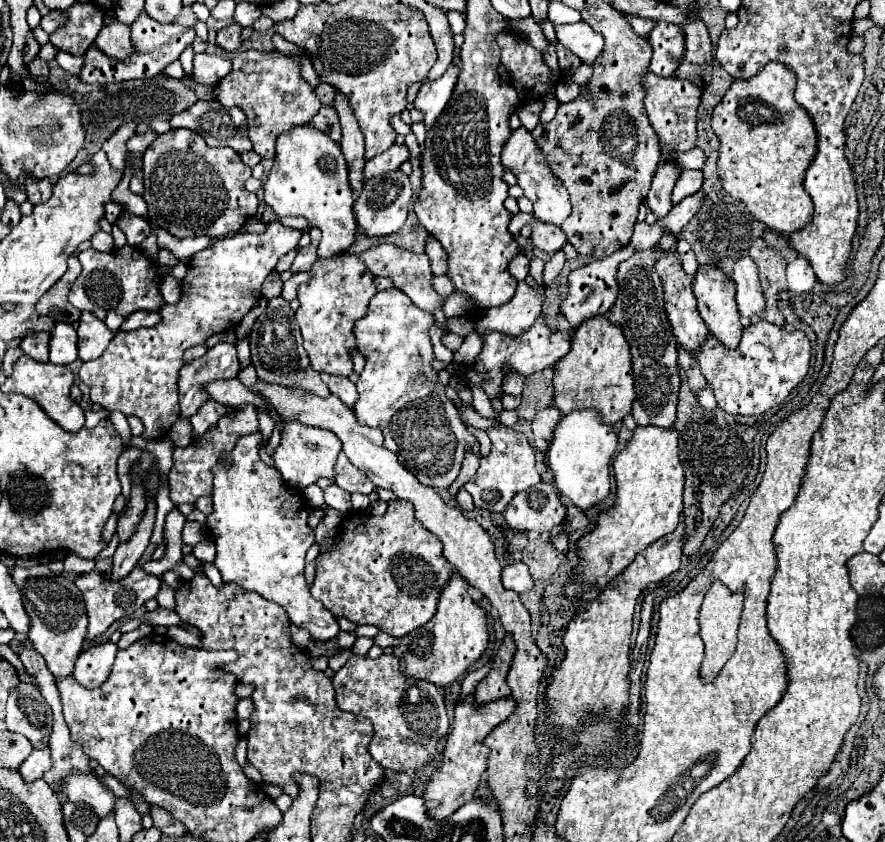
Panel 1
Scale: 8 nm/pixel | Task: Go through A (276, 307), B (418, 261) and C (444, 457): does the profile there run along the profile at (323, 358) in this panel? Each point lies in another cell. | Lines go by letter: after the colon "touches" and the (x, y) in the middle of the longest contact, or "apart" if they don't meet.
A: touches (302, 344)
B: touches (365, 266)
C: touches (361, 317)

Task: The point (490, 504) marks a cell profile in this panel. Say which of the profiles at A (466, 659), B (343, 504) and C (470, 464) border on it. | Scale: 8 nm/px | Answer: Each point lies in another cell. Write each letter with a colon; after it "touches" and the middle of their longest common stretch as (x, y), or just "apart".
A: apart
B: apart
C: touches (474, 473)

